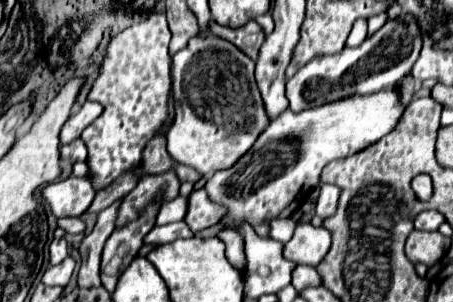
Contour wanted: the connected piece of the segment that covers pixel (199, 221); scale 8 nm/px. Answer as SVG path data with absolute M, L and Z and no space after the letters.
M203 188L193 190L187 200L187 214L183 220L193 232L215 226L217 220L221 220L221 208L217 208L217 204L213 204L209 196L205 196Z

